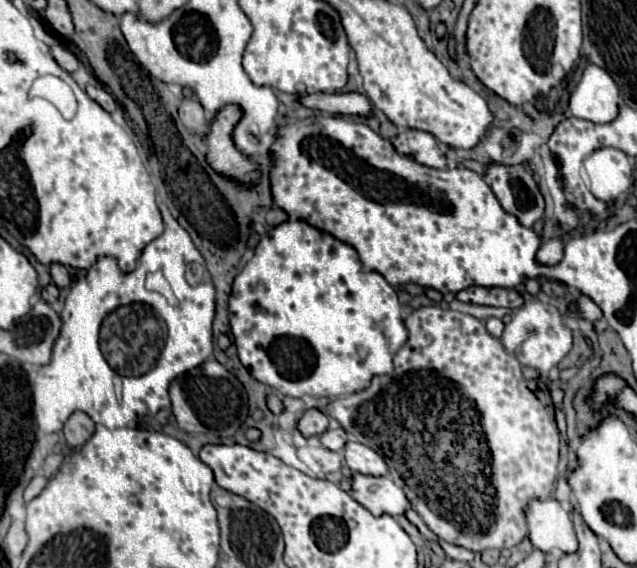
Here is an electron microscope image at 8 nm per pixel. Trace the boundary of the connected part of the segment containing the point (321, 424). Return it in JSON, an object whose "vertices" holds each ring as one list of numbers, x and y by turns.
{"vertices":[[308,408,300,420,298,420,298,430,304,438,310,438,310,436,320,436,328,430,328,424,330,424,330,418,320,412,318,408]]}

